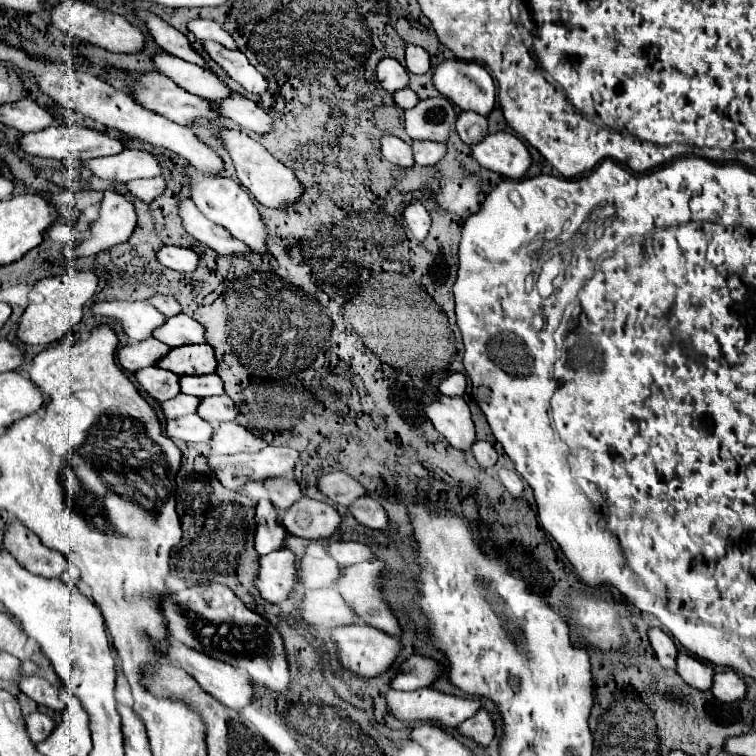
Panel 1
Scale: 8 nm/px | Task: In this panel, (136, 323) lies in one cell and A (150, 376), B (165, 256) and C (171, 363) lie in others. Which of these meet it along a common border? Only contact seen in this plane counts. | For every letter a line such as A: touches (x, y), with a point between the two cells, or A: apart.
A: apart
B: apart
C: apart

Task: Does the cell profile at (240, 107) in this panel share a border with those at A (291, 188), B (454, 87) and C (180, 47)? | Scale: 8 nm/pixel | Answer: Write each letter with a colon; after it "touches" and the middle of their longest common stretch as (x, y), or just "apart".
A: touches (239, 127)
B: apart
C: apart

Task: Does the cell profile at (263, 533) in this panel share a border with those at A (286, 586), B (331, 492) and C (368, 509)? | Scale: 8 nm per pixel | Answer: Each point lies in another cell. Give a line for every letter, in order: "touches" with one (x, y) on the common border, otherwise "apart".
A: touches (272, 550)
B: apart
C: apart

